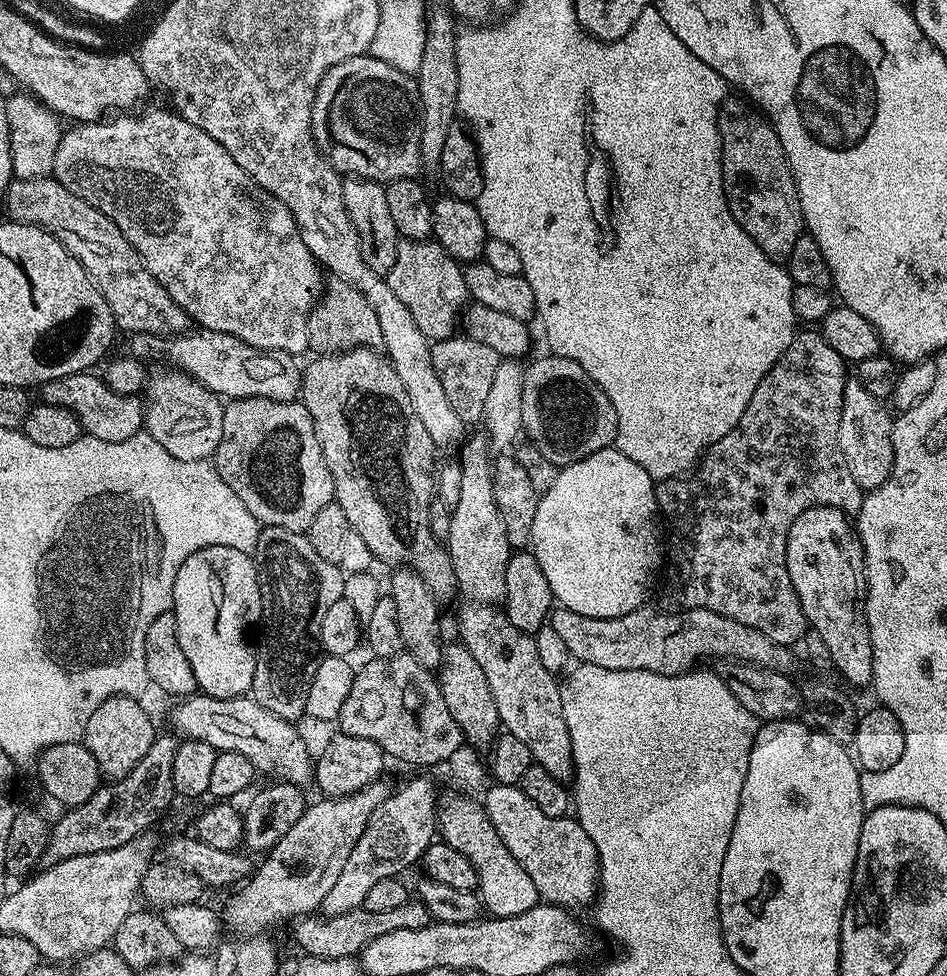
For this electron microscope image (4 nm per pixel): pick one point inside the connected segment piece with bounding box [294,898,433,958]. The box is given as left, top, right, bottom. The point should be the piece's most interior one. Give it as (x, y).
(344, 935)

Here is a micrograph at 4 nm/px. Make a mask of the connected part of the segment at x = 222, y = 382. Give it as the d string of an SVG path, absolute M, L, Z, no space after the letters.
M209 328L189 330L181 336L151 336L137 332L131 337L131 355L141 358L165 356L171 367L192 376L206 386L215 396L228 400L242 398L270 398L271 400L296 400L300 395L302 368L297 357L282 350L262 350L234 338L230 334Z

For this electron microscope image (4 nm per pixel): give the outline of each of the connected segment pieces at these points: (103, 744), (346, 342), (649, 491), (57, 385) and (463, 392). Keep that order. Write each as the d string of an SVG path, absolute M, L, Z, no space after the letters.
M111 696L90 714L90 722L86 722L86 730L82 743L94 754L94 762L98 762L101 777L116 781L130 774L134 766L142 758L151 744L156 740L158 729L152 725L148 712L139 704L136 696Z
M329 275L323 281L320 299L312 308L308 319L308 347L316 354L348 352L351 348L375 348L382 345L382 326L374 306L350 282Z
M609 446L557 471L554 486L542 493L536 507L530 550L538 558L538 566L542 566L542 574L550 582L552 599L559 607L586 614L586 618L609 620L649 603L656 571L662 568L660 528L662 532L652 476L638 462L630 462L619 448Z
M95 371L54 378L46 382L39 392L39 399L43 403L70 410L78 418L81 429L102 442L126 442L126 438L137 436L144 428L145 405L141 397L114 394L114 390L110 390L110 386L106 386L106 382Z
M453 334L432 344L430 358L438 374L438 382L442 382L442 390L446 390L446 398L450 398L450 406L454 406L458 418L462 418L465 425L479 425L483 421L486 397L490 395L490 385L494 383L494 374L502 357L494 354L494 350L483 342L474 342L474 338L463 334Z

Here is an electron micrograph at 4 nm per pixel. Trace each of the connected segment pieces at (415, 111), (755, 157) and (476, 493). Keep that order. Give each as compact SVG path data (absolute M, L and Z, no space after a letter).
M370 54L362 56L351 56L346 62L338 62L322 78L322 82L316 91L314 106L312 107L312 136L320 147L322 155L327 156L329 162L336 167L336 171L348 178L359 178L362 180L374 180L377 184L387 185L389 180L398 178L416 178L421 174L422 161L420 158L420 88L415 79L409 73L398 70Z
M725 95L718 110L726 202L738 226L762 246L766 255L774 261L784 262L790 250L794 250L794 242L806 232L796 179L792 177L782 142L778 142L778 134L768 117L747 99L736 96Z
M487 435L471 436L458 448L462 490L458 490L458 502L451 509L446 547L450 562L454 566L457 589L461 593L465 592L469 601L499 605L506 594L506 562L514 550L508 545L506 526L502 526L502 514L498 514L498 502L494 502L493 457L488 456L490 445Z

